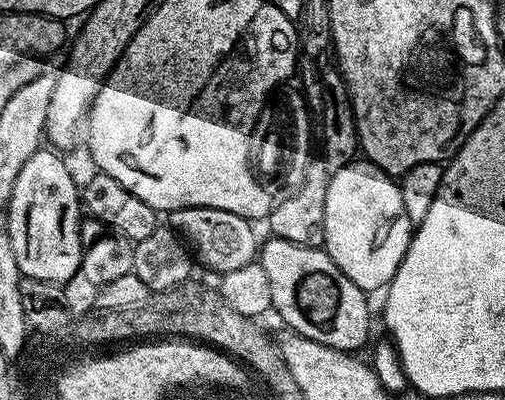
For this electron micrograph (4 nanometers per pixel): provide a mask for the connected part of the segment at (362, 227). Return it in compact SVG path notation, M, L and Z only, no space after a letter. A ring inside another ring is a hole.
M359 165L342 166L328 177L322 245L327 255L337 264L337 268L341 268L341 272L345 272L345 276L349 276L353 284L357 284L365 292L382 291L393 280L409 248L413 227L405 212L405 204L401 204L398 181L378 170L376 166Z

